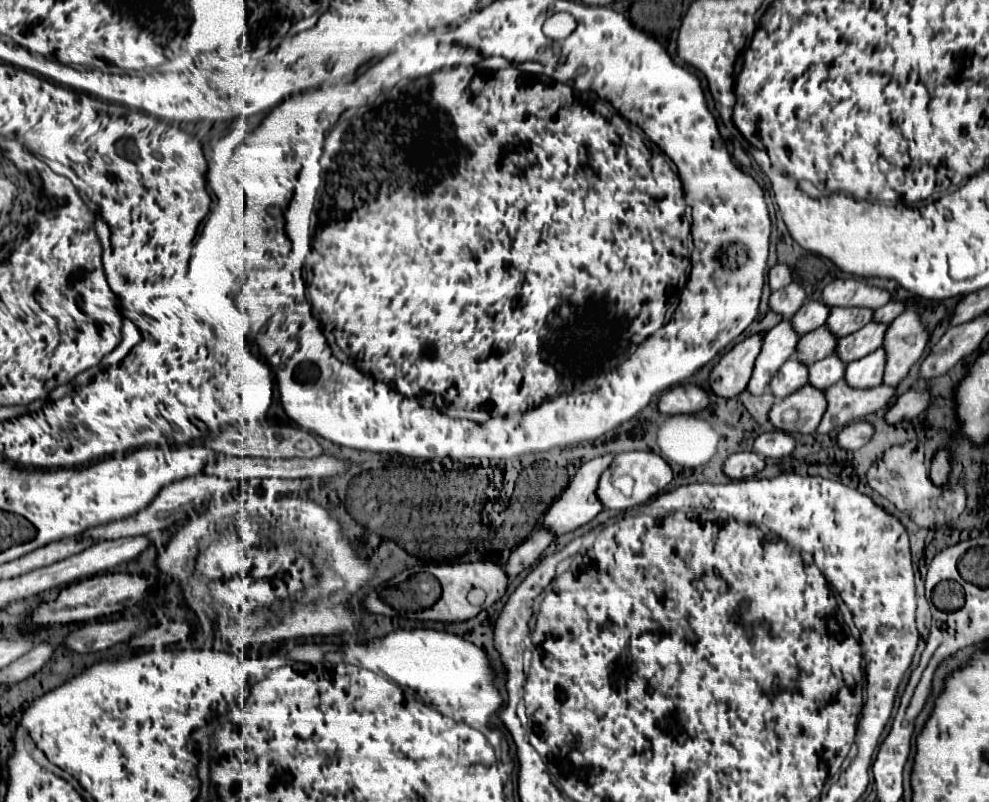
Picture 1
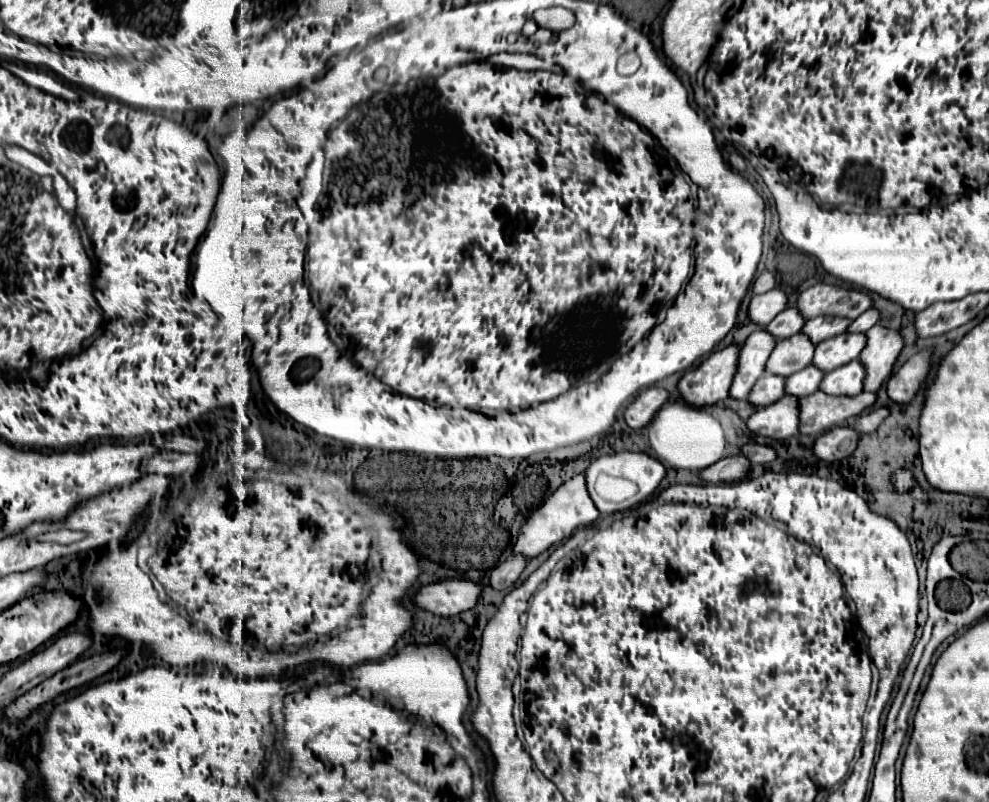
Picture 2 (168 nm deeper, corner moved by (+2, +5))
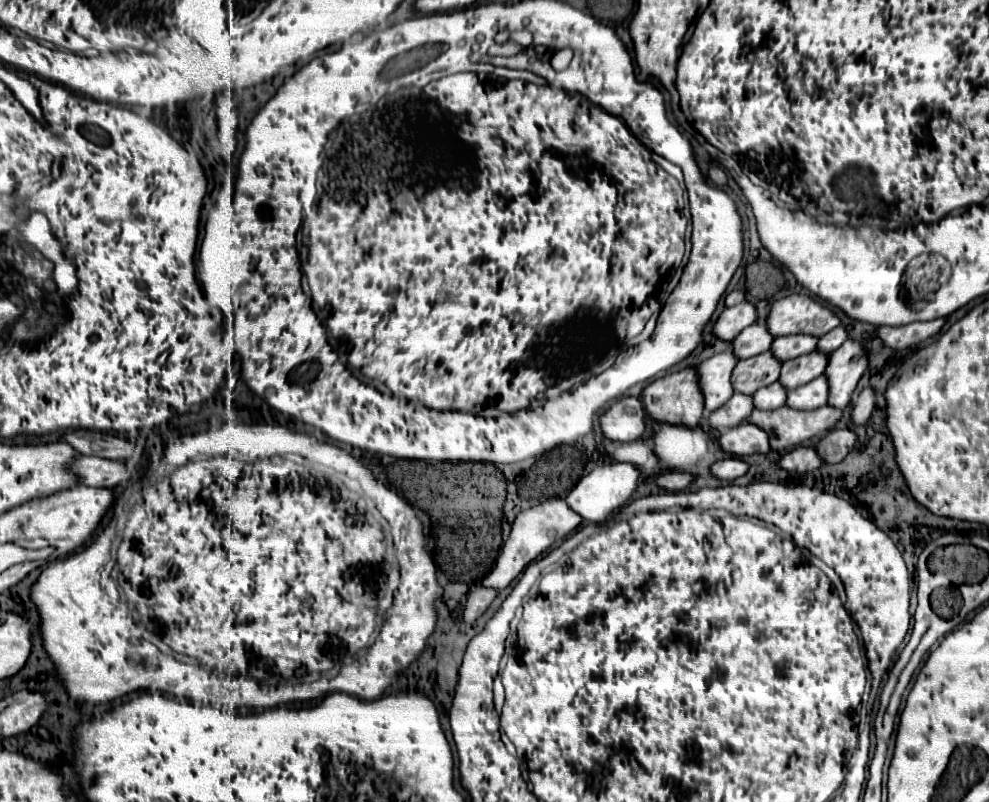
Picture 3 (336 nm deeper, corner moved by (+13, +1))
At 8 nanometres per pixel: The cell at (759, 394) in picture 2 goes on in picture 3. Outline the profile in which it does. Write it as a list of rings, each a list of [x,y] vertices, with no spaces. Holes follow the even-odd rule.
[[[734,393],[726,405],[722,405],[720,409],[716,409],[708,415],[708,423],[714,429],[732,427],[732,425],[738,425],[744,419],[748,419],[752,411],[754,411],[752,397],[744,395],[744,393]]]

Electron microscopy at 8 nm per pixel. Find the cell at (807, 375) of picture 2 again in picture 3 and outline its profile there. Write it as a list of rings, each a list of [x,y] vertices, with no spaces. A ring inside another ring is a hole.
[[[776,381],[774,385],[762,387],[758,389],[758,393],[754,393],[754,407],[756,409],[778,409],[782,405],[786,405],[786,387],[780,385],[780,381]]]

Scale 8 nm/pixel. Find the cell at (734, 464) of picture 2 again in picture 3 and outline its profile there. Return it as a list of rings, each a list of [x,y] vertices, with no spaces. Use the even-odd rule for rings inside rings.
[[[668,471],[658,477],[658,485],[666,491],[682,491],[694,481],[692,473],[680,473],[680,471]]]

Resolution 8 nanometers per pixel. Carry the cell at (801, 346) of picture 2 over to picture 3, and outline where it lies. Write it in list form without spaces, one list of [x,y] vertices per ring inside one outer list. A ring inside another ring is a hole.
[[[766,351],[740,361],[734,369],[732,385],[740,393],[754,395],[758,389],[778,381],[780,369],[782,369],[782,361],[776,359],[772,351]]]

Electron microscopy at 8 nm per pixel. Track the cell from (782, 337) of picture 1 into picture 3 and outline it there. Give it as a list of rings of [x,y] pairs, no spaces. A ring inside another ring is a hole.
[[[734,351],[718,353],[706,361],[702,361],[696,369],[702,377],[702,393],[706,397],[706,411],[714,411],[722,407],[734,393],[732,387],[732,371],[738,365],[738,357]]]

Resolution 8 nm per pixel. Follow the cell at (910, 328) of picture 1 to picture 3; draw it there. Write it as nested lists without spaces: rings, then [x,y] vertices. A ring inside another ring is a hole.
[[[856,339],[844,341],[830,353],[826,377],[830,381],[830,405],[846,409],[852,403],[854,389],[868,369],[868,353]]]

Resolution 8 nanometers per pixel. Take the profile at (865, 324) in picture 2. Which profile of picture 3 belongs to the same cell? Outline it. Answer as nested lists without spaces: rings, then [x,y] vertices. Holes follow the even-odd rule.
[[[836,327],[836,329],[832,329],[830,333],[826,333],[826,335],[820,337],[818,349],[822,349],[824,353],[832,353],[832,351],[838,349],[846,339],[848,339],[846,329],[844,329],[844,327]]]

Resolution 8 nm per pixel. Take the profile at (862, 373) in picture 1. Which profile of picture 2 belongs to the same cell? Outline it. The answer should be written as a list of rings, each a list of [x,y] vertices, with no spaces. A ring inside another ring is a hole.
[[[851,361],[843,367],[833,369],[831,373],[825,373],[821,379],[819,391],[829,393],[829,395],[857,395],[861,393],[861,383],[863,383],[865,371],[859,361]]]

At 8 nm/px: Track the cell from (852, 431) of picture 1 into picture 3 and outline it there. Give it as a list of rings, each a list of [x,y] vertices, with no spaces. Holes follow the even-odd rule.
[[[796,447],[782,455],[780,467],[786,471],[798,471],[798,473],[808,473],[814,469],[820,469],[826,461],[818,455],[814,447]]]

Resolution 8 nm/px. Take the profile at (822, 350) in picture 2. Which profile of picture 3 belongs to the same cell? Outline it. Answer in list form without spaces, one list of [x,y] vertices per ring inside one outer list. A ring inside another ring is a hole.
[[[812,351],[806,355],[800,355],[796,359],[782,363],[780,381],[786,385],[786,389],[796,389],[800,385],[806,385],[808,381],[824,375],[828,367],[828,353]]]

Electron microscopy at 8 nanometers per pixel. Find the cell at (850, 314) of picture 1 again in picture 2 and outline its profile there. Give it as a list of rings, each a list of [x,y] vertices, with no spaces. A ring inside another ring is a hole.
[[[817,317],[817,319],[809,319],[805,323],[805,329],[801,329],[801,331],[807,333],[807,337],[813,339],[813,343],[817,345],[825,339],[845,333],[849,323],[851,323],[849,319],[841,319],[841,317]]]

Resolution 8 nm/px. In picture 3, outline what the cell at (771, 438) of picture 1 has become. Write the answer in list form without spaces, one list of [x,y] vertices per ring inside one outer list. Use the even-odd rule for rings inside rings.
[[[726,457],[726,459],[720,459],[716,461],[710,471],[718,477],[718,479],[724,479],[724,481],[732,481],[736,477],[742,477],[744,473],[748,473],[750,465],[740,459],[740,457]]]

